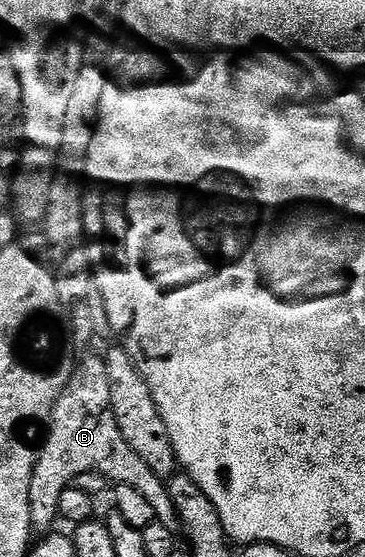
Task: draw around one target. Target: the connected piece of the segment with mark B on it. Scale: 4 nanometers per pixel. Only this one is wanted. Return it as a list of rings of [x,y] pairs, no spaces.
[[[100,354],[89,355],[82,363],[80,360],[74,366],[72,377],[67,381],[61,396],[55,401],[55,409],[47,424],[45,441],[39,448],[35,473],[31,473],[31,525],[34,532],[48,532],[52,528],[49,526],[55,521],[58,522],[60,497],[63,491],[74,486],[77,478],[83,473],[99,473],[114,484],[131,485],[131,489],[136,489],[151,504],[158,523],[162,523],[166,529],[171,529],[174,533],[181,531],[181,518],[177,515],[175,501],[171,501],[166,480],[155,477],[149,466],[139,461],[135,449],[131,449],[131,445],[123,441],[123,433],[119,433],[119,425],[111,409],[111,384],[107,382],[107,365]]]

